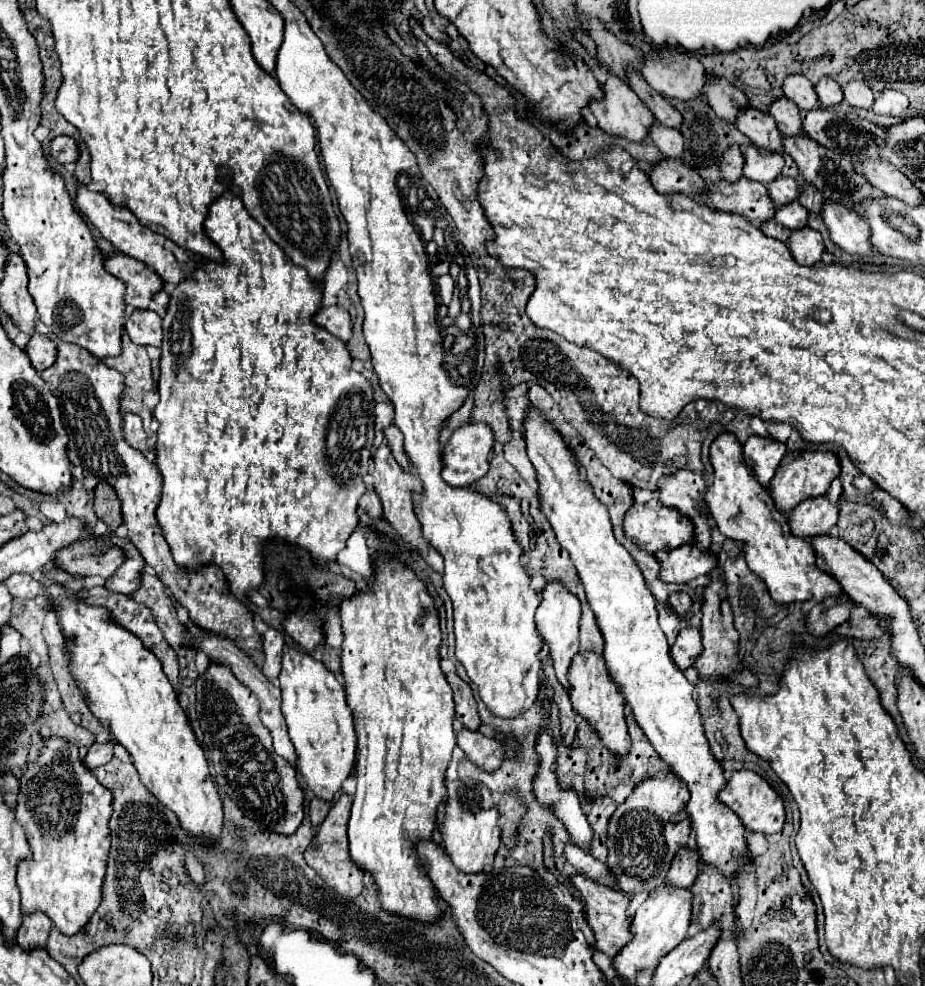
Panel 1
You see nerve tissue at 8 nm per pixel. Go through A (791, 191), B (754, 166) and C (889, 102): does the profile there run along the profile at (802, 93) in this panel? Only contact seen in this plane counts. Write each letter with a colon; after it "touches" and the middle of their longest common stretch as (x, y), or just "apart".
A: apart
B: apart
C: apart

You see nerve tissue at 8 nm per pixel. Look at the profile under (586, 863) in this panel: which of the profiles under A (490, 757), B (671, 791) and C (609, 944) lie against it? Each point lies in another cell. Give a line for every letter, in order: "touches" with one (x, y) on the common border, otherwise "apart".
A: apart
B: touches (608, 867)
C: touches (594, 879)

